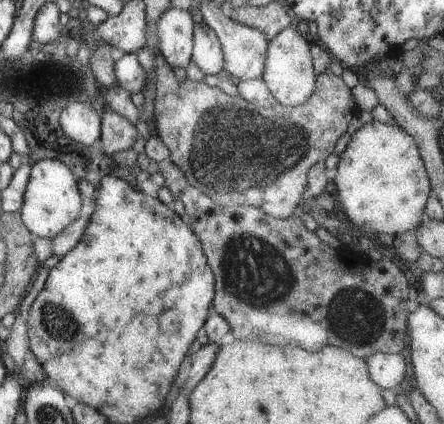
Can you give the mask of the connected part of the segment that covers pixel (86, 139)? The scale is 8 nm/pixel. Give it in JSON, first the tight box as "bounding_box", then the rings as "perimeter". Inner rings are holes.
{"bounding_box":[61,103,100,147],"perimeter":[[[71,103],[61,111],[61,129],[72,141],[86,147],[98,144],[100,140],[100,117],[87,103]]]}

